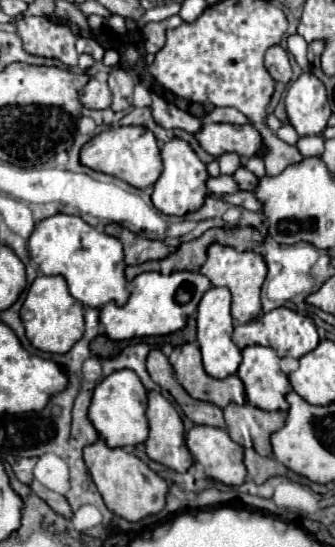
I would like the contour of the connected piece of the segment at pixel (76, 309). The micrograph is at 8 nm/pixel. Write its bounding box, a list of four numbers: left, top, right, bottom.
[20,275,84,353]

